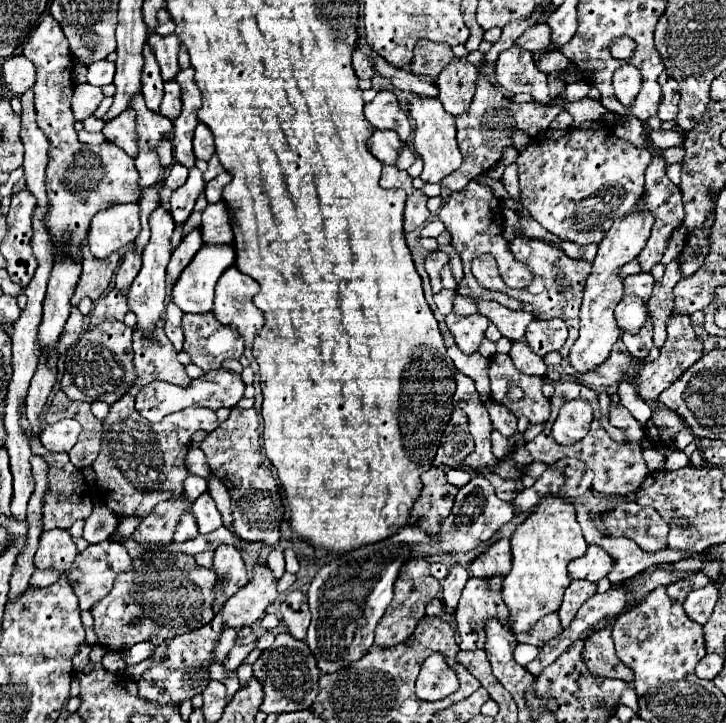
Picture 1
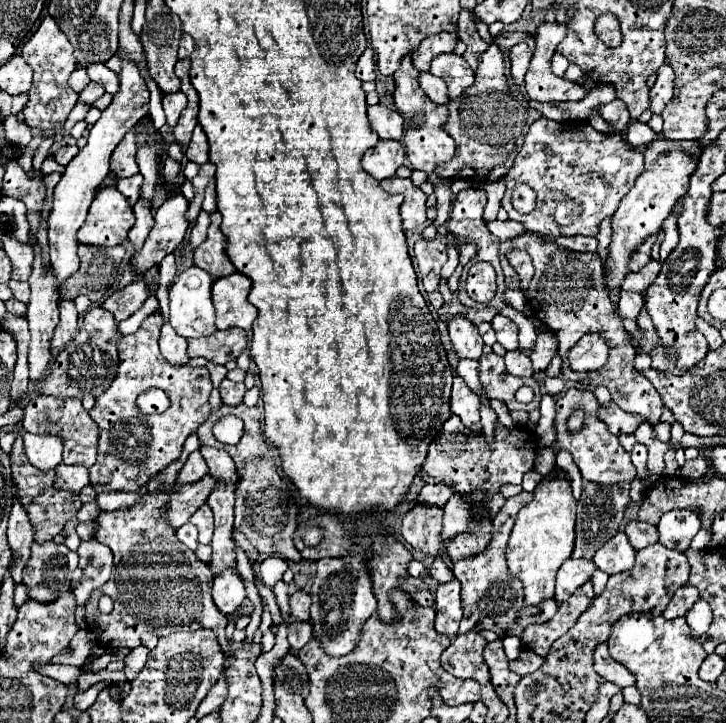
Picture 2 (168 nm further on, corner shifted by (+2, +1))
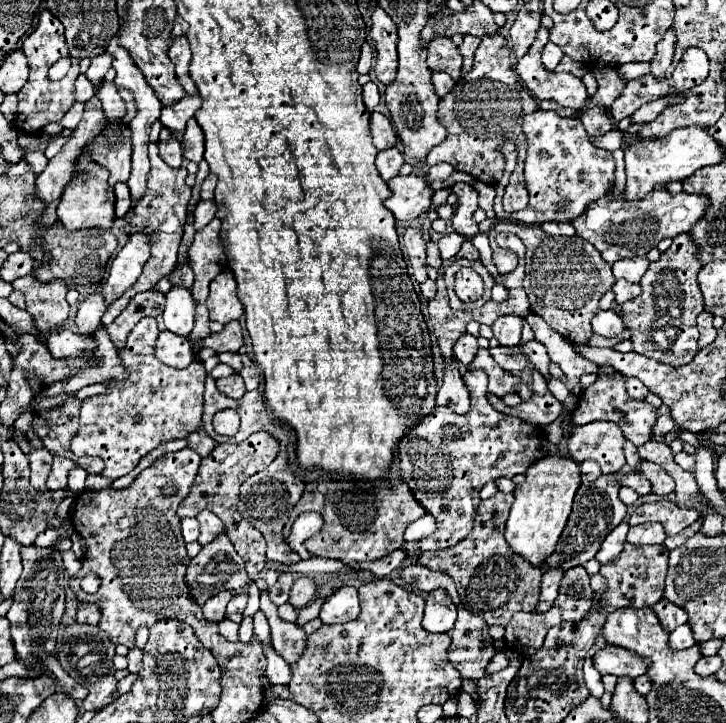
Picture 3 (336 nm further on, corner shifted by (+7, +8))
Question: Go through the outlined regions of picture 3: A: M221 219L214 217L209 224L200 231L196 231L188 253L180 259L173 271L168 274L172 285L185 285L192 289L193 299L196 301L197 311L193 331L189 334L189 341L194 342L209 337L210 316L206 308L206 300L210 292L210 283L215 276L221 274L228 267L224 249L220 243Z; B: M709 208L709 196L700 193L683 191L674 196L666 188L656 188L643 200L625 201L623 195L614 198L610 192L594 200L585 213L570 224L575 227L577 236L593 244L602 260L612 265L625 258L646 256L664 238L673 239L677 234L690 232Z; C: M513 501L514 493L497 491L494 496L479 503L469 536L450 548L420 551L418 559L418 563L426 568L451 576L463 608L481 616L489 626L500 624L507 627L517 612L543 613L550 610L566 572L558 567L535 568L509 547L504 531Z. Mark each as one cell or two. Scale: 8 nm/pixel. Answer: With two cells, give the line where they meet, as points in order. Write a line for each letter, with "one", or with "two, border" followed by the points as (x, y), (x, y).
A: two, border (186, 255), (193, 272), (191, 287)
B: one
C: two, border (543, 570), (540, 591), (536, 612)

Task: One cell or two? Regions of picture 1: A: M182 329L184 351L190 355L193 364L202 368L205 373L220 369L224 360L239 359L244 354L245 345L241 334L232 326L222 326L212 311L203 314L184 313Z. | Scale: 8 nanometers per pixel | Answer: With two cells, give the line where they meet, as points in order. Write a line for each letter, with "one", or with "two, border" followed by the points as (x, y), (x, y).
A: one

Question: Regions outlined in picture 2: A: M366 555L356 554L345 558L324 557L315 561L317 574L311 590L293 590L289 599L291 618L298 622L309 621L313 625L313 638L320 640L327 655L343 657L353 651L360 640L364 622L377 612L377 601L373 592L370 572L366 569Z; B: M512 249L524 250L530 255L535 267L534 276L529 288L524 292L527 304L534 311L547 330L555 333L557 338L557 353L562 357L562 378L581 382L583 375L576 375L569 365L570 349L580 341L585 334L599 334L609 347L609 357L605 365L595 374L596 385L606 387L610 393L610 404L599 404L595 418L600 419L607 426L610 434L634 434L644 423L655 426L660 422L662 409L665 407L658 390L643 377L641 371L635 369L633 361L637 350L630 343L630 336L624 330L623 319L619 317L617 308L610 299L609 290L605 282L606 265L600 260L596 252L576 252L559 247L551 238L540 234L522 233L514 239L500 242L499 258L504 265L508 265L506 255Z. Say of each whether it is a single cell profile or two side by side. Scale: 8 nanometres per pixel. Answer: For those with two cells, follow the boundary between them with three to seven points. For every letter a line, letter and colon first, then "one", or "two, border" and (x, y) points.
A: two, border (308, 591), (310, 606), (311, 621)
B: two, border (612, 402), (615, 402), (628, 412), (641, 414), (655, 423)

